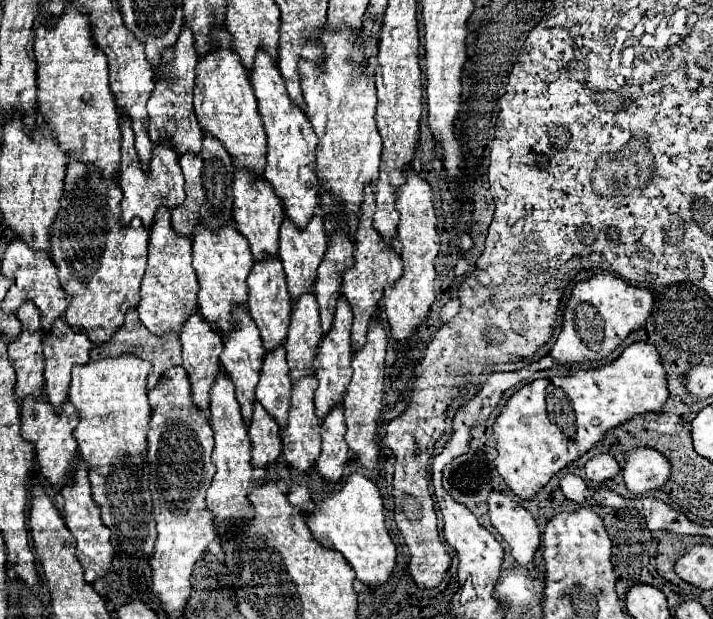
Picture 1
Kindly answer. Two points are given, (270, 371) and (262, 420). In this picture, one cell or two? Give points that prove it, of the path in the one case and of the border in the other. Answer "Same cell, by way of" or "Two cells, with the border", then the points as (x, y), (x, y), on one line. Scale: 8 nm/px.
Two cells, with the border (256, 399), (275, 418), (280, 427)

